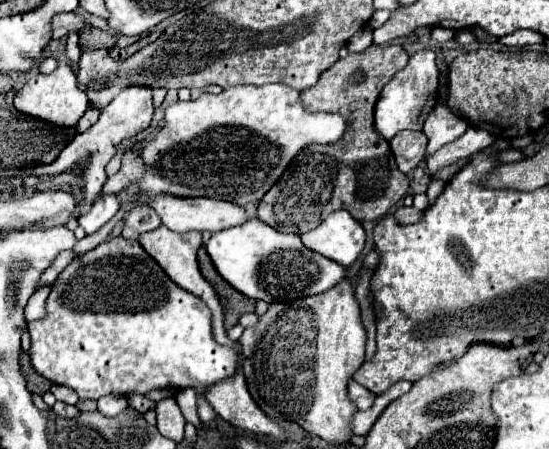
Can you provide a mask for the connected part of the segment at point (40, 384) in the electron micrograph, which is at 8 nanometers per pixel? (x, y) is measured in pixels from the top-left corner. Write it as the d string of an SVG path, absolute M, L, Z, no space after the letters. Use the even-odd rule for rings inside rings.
M24 350L20 352L20 368L22 368L22 374L26 376L26 384L28 384L30 392L34 392L34 394L40 394L40 396L42 396L44 392L48 392L48 390L50 390L52 382L44 380L42 376L38 376L38 374L36 374L36 370L32 368L30 358L28 358L28 354L26 354Z

